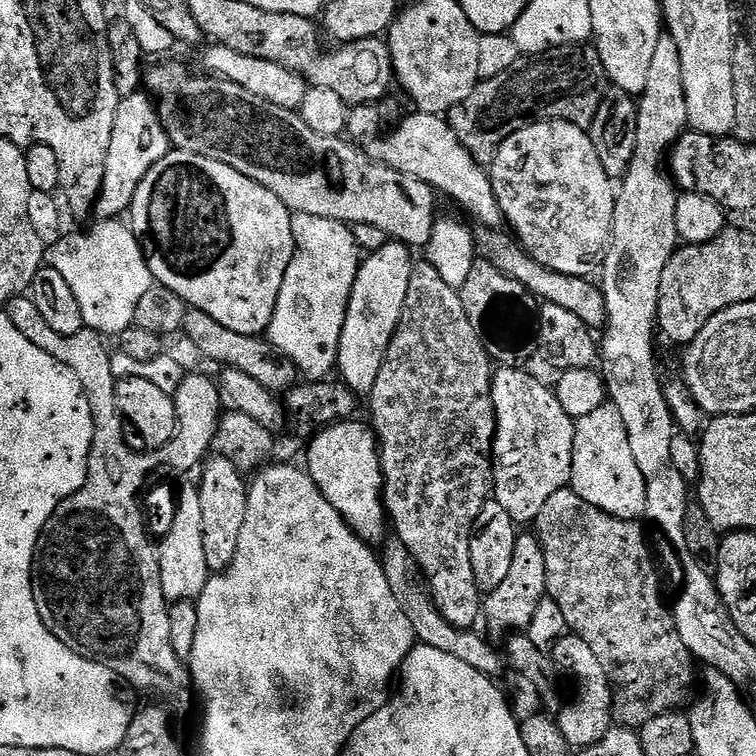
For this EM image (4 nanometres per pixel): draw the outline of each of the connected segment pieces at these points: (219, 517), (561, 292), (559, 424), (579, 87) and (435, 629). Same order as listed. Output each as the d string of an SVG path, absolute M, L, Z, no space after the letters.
M213 455L203 465L200 474L198 487L202 498L202 547L206 553L208 571L215 574L228 568L230 562L234 562L234 554L238 554L238 537L246 523L248 484L245 473L224 456Z
M481 227L479 231L475 233L476 251L479 259L490 262L495 268L502 270L502 274L514 278L514 282L522 282L522 286L526 286L526 290L532 293L537 301L562 306L565 310L570 310L570 314L582 318L582 322L586 322L589 328L603 329L606 323L604 293L599 283L583 276L558 274L554 270L542 267L533 256L528 255L520 247L519 243L514 242L511 235L506 236L503 233L505 231L486 227Z
M519 368L495 369L492 378L492 397L496 411L496 437L492 443L492 486L494 499L510 514L517 525L528 526L535 521L538 510L546 506L546 498L558 490L569 487L572 478L575 423L562 410L555 391L540 380L535 380L528 370Z
M576 46L568 54L568 64L532 62L529 68L481 80L470 98L447 112L458 142L479 164L491 165L502 141L537 121L564 120L585 130L592 127L606 91L602 58L594 46Z
M392 538L383 545L383 548L380 564L384 567L386 582L390 582L390 590L394 594L394 598L398 598L398 606L402 606L402 614L406 614L406 618L410 618L410 626L414 630L417 641L426 646L434 646L434 650L442 650L442 654L450 654L454 658L459 658L460 661L466 662L466 666L474 666L474 670L478 670L483 676L499 677L506 668L501 653L497 649L496 653L476 633L476 630L450 626L442 618L442 614L438 614L432 594L428 590L428 580L424 577L424 571L418 566L414 554L410 554L407 546L400 540Z

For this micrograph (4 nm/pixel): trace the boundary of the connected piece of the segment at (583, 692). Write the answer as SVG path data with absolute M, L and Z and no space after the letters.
M565 634L557 644L553 644L550 655L557 673L568 672L566 703L564 709L558 713L558 723L562 734L566 734L566 742L573 749L594 746L594 742L601 740L614 726L614 720L612 720L614 697L606 670L602 670L602 662L598 662L594 650L590 650L590 646L574 634Z

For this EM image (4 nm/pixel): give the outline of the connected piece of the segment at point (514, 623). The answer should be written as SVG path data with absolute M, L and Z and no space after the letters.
M531 531L519 533L514 542L514 555L505 580L482 600L482 620L492 632L520 634L530 626L530 618L538 611L538 602L546 599L546 554L542 554L540 539Z

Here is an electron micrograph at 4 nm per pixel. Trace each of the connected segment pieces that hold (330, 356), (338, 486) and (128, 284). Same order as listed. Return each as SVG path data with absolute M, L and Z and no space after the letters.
M295 213L292 217L296 253L286 270L286 278L282 282L282 290L278 294L278 302L274 310L272 324L267 330L270 343L280 355L296 365L304 372L309 381L320 382L333 375L338 358L338 346L342 338L342 326L346 322L348 299L356 281L356 275L362 263L362 250L356 244L351 227L330 218L314 218L314 214Z
M356 418L341 420L339 424L330 424L319 429L313 435L316 437L306 444L306 471L326 498L326 502L330 502L334 510L338 510L338 514L348 523L355 536L376 546L376 543L379 545L385 539L384 524L386 528L380 445L375 431L367 423L359 424L358 421Z
M120 218L100 220L89 232L71 232L61 236L58 242L47 245L47 267L58 270L58 274L62 274L63 280L70 285L74 298L78 298L78 310L82 310L85 329L99 332L105 338L119 337L121 332L133 327L138 302L146 295L146 290L154 287L145 249L141 248L131 227Z

